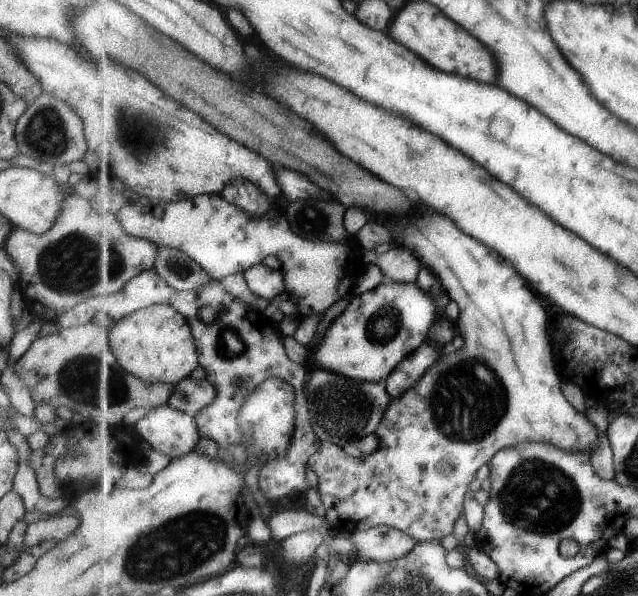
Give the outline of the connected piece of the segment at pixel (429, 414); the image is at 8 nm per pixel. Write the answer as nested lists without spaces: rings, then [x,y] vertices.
[[[414,211],[416,215],[410,219],[410,221],[404,221],[402,225],[396,225],[396,221],[389,218],[382,220],[382,225],[390,227],[394,242],[402,244],[403,246],[413,249],[423,260],[427,268],[435,273],[440,282],[442,283],[447,296],[450,299],[458,299],[458,305],[462,305],[462,317],[458,319],[460,321],[459,332],[464,331],[464,339],[466,343],[459,350],[447,349],[445,354],[440,358],[440,361],[433,365],[423,379],[418,384],[414,385],[406,395],[393,399],[392,405],[388,408],[388,413],[384,417],[384,421],[378,428],[378,435],[382,439],[382,445],[376,453],[364,456],[362,458],[352,457],[348,455],[344,448],[340,445],[323,441],[320,438],[320,445],[322,449],[312,455],[312,459],[309,461],[309,467],[316,471],[320,477],[319,489],[321,493],[321,499],[325,504],[326,515],[325,518],[330,521],[332,527],[340,533],[345,535],[346,533],[353,534],[356,529],[362,531],[368,531],[372,527],[378,527],[380,523],[382,525],[392,526],[394,528],[408,531],[408,533],[414,535],[418,542],[422,541],[442,541],[445,537],[448,537],[450,533],[454,533],[454,527],[458,523],[458,519],[465,514],[465,505],[468,495],[471,492],[470,487],[474,480],[478,479],[478,470],[482,469],[484,465],[490,466],[492,460],[495,459],[498,453],[503,449],[514,447],[519,443],[528,441],[546,443],[554,443],[554,445],[560,445],[562,449],[580,450],[580,451],[594,451],[598,445],[598,439],[602,431],[598,430],[598,427],[588,419],[588,415],[581,413],[568,401],[568,397],[564,395],[564,389],[562,389],[562,381],[564,377],[558,373],[558,365],[556,365],[556,357],[554,357],[555,343],[553,339],[550,339],[550,317],[548,317],[548,311],[540,305],[538,301],[538,295],[528,287],[526,279],[514,269],[514,265],[510,265],[508,261],[504,261],[504,257],[500,257],[496,251],[488,249],[484,243],[476,241],[474,237],[466,235],[452,219],[444,217],[444,215],[420,215],[418,211]]]

